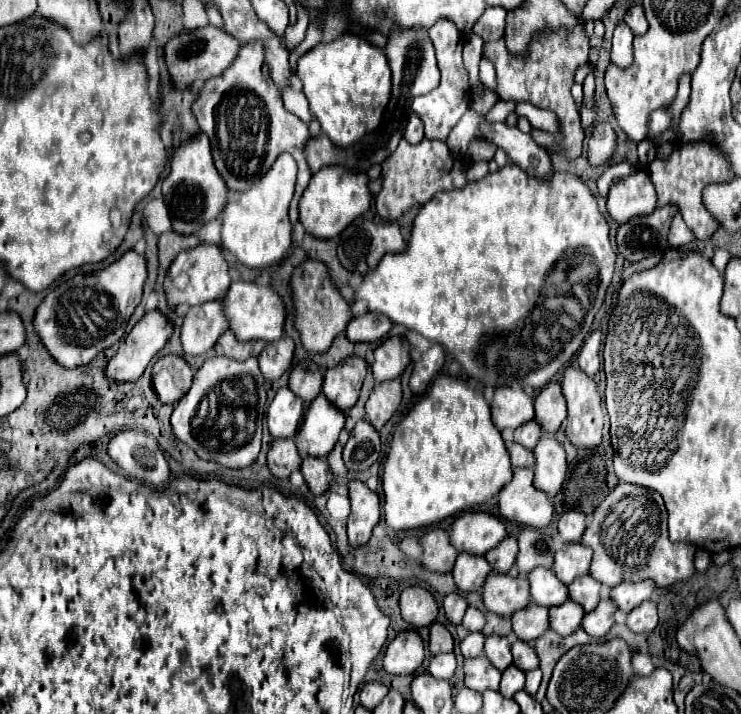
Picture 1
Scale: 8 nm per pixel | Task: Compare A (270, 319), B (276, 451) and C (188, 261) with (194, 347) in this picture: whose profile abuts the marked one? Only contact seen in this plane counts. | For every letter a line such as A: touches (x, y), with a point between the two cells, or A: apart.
A: touches (224, 315)
B: apart
C: touches (204, 303)

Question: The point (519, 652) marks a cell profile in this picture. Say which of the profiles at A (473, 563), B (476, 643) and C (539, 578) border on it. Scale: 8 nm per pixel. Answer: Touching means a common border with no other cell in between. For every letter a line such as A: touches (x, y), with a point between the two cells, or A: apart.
A: apart
B: apart
C: apart

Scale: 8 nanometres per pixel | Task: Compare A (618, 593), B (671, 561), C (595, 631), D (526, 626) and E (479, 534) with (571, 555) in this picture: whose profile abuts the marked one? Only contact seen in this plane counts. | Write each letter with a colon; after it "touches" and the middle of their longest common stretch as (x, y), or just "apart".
A: apart
B: touches (591, 555)
C: apart
D: apart
E: apart

